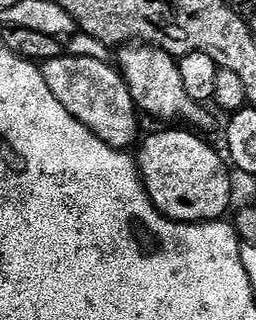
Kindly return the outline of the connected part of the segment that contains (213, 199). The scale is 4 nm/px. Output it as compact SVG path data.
M187 128L179 129L183 130L159 130L156 134L149 135L147 139L144 137L143 147L141 147L142 142L138 147L138 150L140 149L139 154L137 153L139 176L143 180L143 186L147 189L147 195L151 197L151 203L174 222L214 222L222 219L223 213L227 209L228 211L232 209L231 178L227 175L228 163L220 151L219 155L203 139L206 137Z

